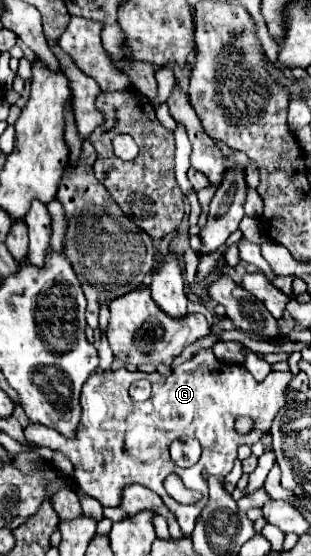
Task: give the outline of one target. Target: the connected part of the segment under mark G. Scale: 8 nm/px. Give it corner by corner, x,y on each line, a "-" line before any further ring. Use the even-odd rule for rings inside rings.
200,350
192,360
176,366
172,370
170,376
162,376
158,372
154,374
142,374
142,372
130,372
126,368
120,368
116,372
110,374
92,374
88,378
88,382
84,384
82,390
82,422
80,422
80,434
76,434
74,440
68,438
60,438
60,434
56,434
56,430
46,428
46,426
32,426
28,424
24,430
24,436
30,444
36,446
48,446
52,450
58,450
62,454
66,454
70,458
70,462
74,464
74,480
78,484
78,490
86,496
96,498
102,506
120,506
122,500
122,490
130,484
140,484
146,486
150,490
154,490
162,502
176,514
180,528
184,532
184,536
190,536
196,524
196,518
200,516
202,508
208,502
208,486
206,486
206,474
214,474
214,476
226,476
236,460
236,450
238,446
252,446
256,444
272,426
272,420
276,418
278,410
282,406
286,406
288,402
288,384
292,380
292,372
270,372
268,378
264,382
256,382
252,378
252,374
242,366
242,364
230,364
230,362
222,362
214,356
212,350
-
138,378
146,378
152,384
152,396
146,402
136,402
130,398
128,388
134,380
-
238,414
246,414
252,416
256,426
250,434
242,436
234,430
234,420
-
180,436
194,436
200,440
202,444
202,456
200,460
190,466
190,468
180,468
170,460
170,444
174,440
178,440
-
168,474
178,474
184,484
196,492
202,494
202,498
196,504
178,504
176,500
172,500
166,490
164,490
164,478

